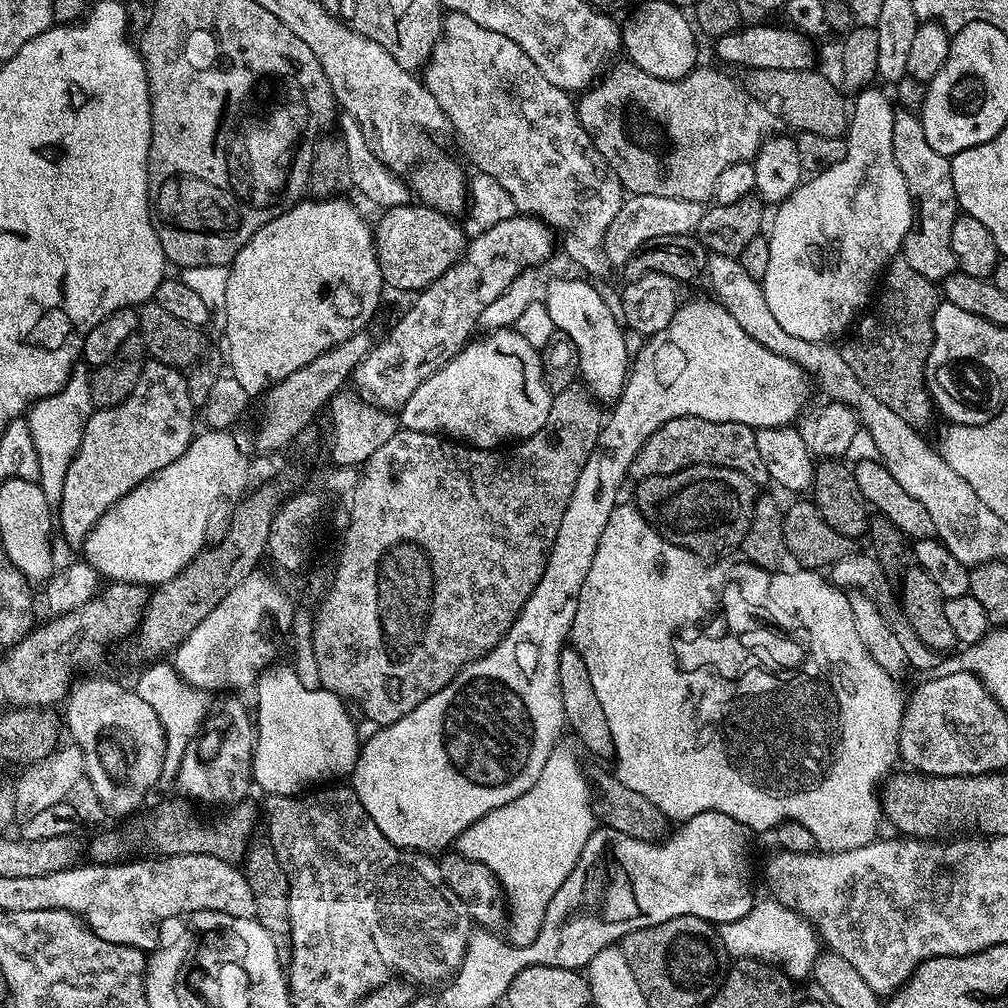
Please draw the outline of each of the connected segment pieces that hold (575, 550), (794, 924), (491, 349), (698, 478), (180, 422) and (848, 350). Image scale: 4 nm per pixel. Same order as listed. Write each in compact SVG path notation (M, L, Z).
M692 300L689 304L688 301L681 303L670 326L666 326L666 330L662 330L658 334L647 337L646 342L641 343L644 345L641 346L640 353L637 356L635 353L634 359L631 361L628 381L624 384L622 394L611 405L612 416L610 412L605 419L604 426L598 434L598 442L594 442L594 450L590 450L590 458L586 458L586 466L582 470L582 474L578 474L578 482L574 482L574 494L570 494L566 514L562 514L562 526L558 526L558 538L554 538L554 546L548 555L546 570L542 570L542 578L538 578L538 586L534 586L526 606L520 611L518 618L510 626L510 630L500 639L498 646L494 646L494 650L490 650L486 656L467 664L445 688L438 690L438 694L426 698L426 702L414 706L414 710L410 710L410 714L398 718L398 722L393 724L377 727L376 733L369 740L365 739L361 743L360 757L356 759L356 770L350 777L350 787L356 792L358 801L362 802L366 814L370 814L374 826L378 826L378 830L382 830L382 834L386 834L386 838L394 846L404 848L407 852L443 853L445 850L451 849L458 837L478 818L490 814L490 810L498 810L498 806L505 807L506 802L514 802L514 798L522 798L522 794L526 794L526 790L530 790L530 786L534 786L534 782L538 782L538 774L542 774L542 766L546 766L546 758L550 758L552 751L557 748L559 740L556 739L559 738L560 731L565 731L566 728L562 710L562 694L558 690L558 654L566 646L566 641L572 631L574 614L578 614L580 591L586 582L586 574L590 574L590 562L594 562L594 550L598 550L602 530L606 530L606 522L610 522L610 514L621 499L620 483L623 482L624 475L627 477L631 473L634 458L638 454L638 450L642 450L646 438L650 438L650 434L654 434L654 430L658 430L666 422L679 416L706 418L710 422L738 422L750 426L753 430L787 428L797 423L796 415L803 410L804 403L808 400L808 384L810 388L808 373L803 372L794 362L790 362L790 358L782 358L778 354L774 354L774 350L766 350L766 346L754 342L754 338L750 338L750 334L746 334L746 330L742 330L742 326L738 326L738 322L734 322L734 318L730 318L730 314L722 305L709 300Z
M775 898L753 903L745 916L721 927L718 940L728 944L733 957L745 960L763 960L778 965L793 982L800 982L813 975L816 961L822 955L822 941L811 921L804 919L795 908L781 904Z
M500 328L473 339L446 366L442 366L399 409L401 425L415 432L443 434L456 442L463 442L474 448L499 449L509 442L519 442L528 436L538 434L548 421L553 393L548 391L542 378L542 362L539 351L512 328Z
M695 464L674 474L651 476L637 485L636 509L672 544L690 550L697 558L720 556L743 545L758 495L758 485L746 474L713 464Z
M149 359L145 363L142 374L138 378L138 386L118 406L96 408L86 422L86 430L82 434L82 442L78 446L78 454L74 462L70 462L70 470L66 472L66 482L62 484L62 502L58 509L58 532L64 535L68 544L83 545L84 539L90 535L96 523L109 512L126 494L137 488L146 478L153 476L158 470L170 466L190 446L194 435L192 429L192 413L194 407L190 402L187 390L187 378L181 369L171 368L162 362Z
M896 258L883 273L879 292L871 307L859 317L855 325L856 333L854 328L843 341L846 366L850 366L850 370L858 374L862 386L866 386L874 398L886 402L898 418L906 418L906 422L921 426L934 416L932 396L928 393L924 372L932 356L938 288L933 281L922 278L910 262Z

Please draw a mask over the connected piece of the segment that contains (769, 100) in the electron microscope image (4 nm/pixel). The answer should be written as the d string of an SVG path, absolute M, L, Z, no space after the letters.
M812 68L802 70L754 70L743 73L744 89L768 105L777 121L796 128L797 133L822 134L826 138L841 138L848 131L850 108L844 104L845 93L831 84L822 73Z

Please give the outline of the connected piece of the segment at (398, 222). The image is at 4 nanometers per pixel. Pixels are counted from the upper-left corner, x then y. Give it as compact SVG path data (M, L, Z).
M421 204L385 209L373 229L373 244L385 285L419 292L434 283L463 255L467 237L453 217Z

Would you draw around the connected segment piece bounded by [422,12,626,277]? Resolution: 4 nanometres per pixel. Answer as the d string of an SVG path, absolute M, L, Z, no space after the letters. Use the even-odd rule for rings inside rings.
M450 12L445 15L444 26L441 32L441 39L432 51L429 63L425 65L422 72L424 84L434 96L438 104L444 104L442 110L448 119L451 131L454 130L458 136L458 140L466 152L469 160L477 167L476 170L481 175L494 178L496 182L513 199L517 213L521 215L535 216L536 219L544 221L544 223L555 231L562 231L562 246L565 254L581 268L589 277L604 276L610 271L610 265L606 254L604 253L604 239L606 238L606 230L610 230L610 226L614 223L620 214L620 208L624 205L626 199L626 190L620 184L619 178L609 168L608 163L602 158L602 154L594 146L594 142L590 138L590 134L586 134L586 130L581 126L580 119L577 116L576 104L567 91L548 82L542 72L536 68L534 62L530 60L520 46L516 46L510 38L488 30L484 26L480 26L468 16L462 13Z

